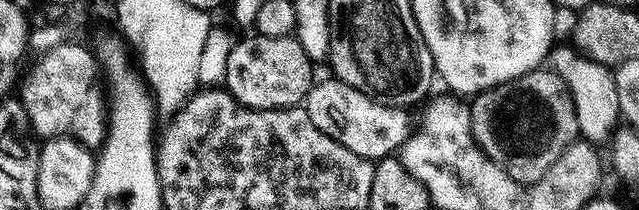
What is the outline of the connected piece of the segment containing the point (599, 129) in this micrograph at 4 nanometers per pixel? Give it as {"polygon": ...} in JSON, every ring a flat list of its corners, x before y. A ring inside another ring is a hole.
{"polygon":[[569,45,554,46,547,56,547,63,569,91,580,138,594,145,604,144,612,136,621,119,619,93,615,93,613,71,606,64,586,59,580,51]]}

